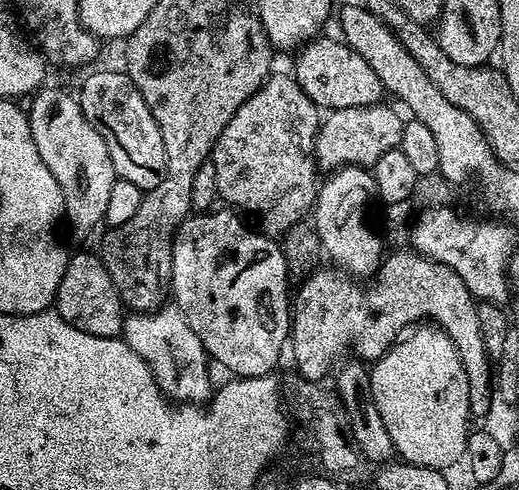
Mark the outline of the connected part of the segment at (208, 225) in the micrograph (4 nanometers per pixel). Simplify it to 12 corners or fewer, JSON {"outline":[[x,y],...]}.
{"outline":[[188,216],[169,293],[208,358],[266,377],[293,309],[280,242]]}

